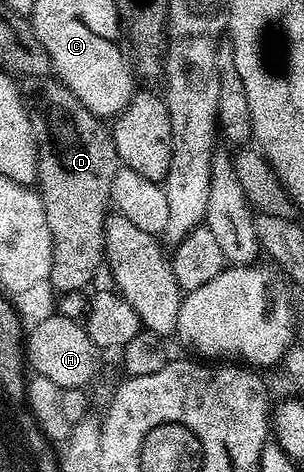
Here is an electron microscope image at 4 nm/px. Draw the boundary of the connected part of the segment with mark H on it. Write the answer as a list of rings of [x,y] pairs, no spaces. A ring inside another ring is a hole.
[[[52,313],[43,319],[26,336],[25,359],[30,370],[41,377],[49,377],[64,391],[86,388],[87,382],[95,375],[95,355],[97,348],[89,341],[86,326],[78,319],[70,319],[58,313]]]

